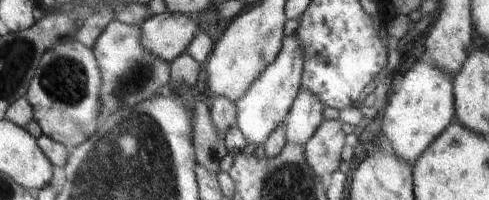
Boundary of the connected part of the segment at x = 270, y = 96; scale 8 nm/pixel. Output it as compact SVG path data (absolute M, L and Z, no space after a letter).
M295 34L287 36L283 42L278 59L266 68L259 78L250 86L243 98L236 100L236 127L242 131L248 143L264 145L268 136L287 119L292 104L301 91L303 74L303 45Z

